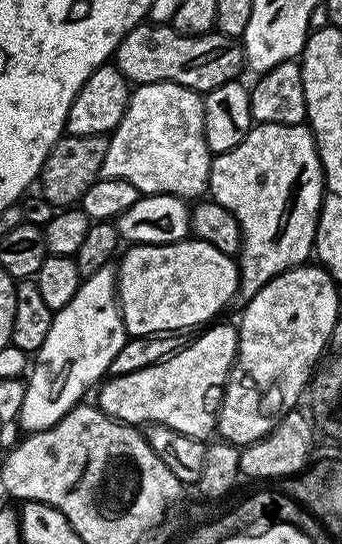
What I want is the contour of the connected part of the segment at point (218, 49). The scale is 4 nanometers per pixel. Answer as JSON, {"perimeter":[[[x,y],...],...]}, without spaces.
{"perimeter":[[[173,24],[136,26],[118,44],[113,55],[120,72],[135,86],[171,81],[194,89],[203,95],[211,89],[235,80],[244,69],[244,54],[239,38],[229,37],[217,31],[202,33],[198,37],[186,37],[177,33]]]}

